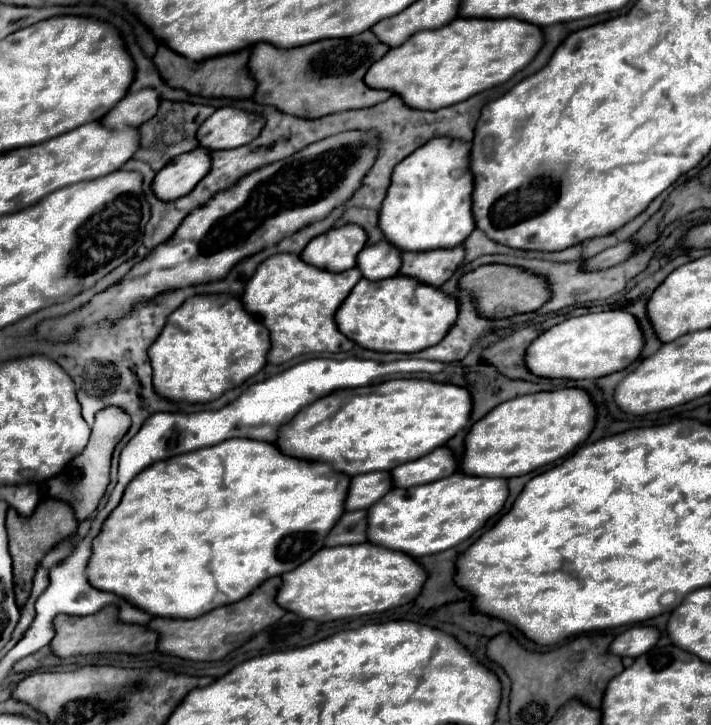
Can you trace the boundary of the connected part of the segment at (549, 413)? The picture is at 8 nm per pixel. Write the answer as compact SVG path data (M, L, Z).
M561 388L507 400L471 426L465 436L465 452L457 464L457 472L489 478L529 474L571 454L587 440L593 424L595 406L591 404L589 394L581 388Z

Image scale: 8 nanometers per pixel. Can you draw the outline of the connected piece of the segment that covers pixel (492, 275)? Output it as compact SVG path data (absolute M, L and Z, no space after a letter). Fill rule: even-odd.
M505 264L479 266L473 272L467 272L461 278L459 286L467 288L475 294L477 310L485 318L507 318L511 314L511 310L509 310L511 306L513 306L513 314L533 312L533 310L539 310L551 298L549 282L543 276L523 270L523 268L517 268L517 266L505 266ZM509 296L511 296L511 304L509 304Z

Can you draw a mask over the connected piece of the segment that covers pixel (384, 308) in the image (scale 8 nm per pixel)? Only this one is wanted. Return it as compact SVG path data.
M393 276L377 282L361 278L337 310L335 320L341 332L363 348L411 354L439 344L455 324L457 314L459 304L453 296L439 288L425 288L425 284L417 284L417 280Z

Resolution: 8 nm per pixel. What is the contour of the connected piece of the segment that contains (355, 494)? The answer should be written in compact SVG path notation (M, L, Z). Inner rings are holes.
M371 472L353 476L345 500L345 510L353 512L357 508L369 508L373 506L381 496L385 496L391 490L391 476L389 472Z

